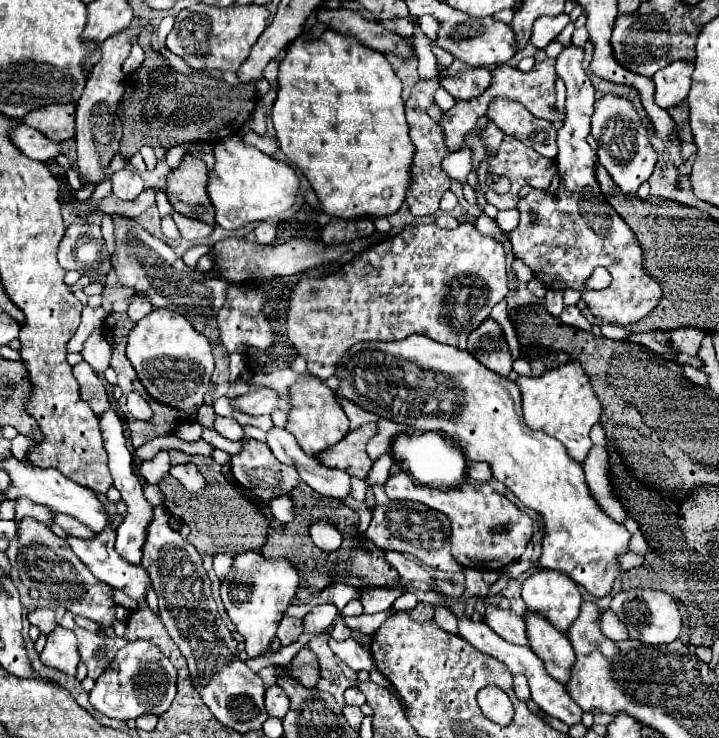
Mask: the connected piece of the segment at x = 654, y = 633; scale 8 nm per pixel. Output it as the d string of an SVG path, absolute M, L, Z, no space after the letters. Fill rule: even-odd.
M628 590L628 592L618 592L618 594L612 596L610 608L626 624L628 634L630 634L632 640L640 640L640 642L646 642L650 646L670 644L672 640L678 638L680 628L682 628L678 604L668 594L664 594L664 592L656 592L656 590Z

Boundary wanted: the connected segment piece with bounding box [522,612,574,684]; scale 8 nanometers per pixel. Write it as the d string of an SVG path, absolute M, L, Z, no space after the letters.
M524 612L524 622L528 630L528 642L532 652L544 662L546 672L566 684L570 680L570 668L574 664L574 650L564 634L560 634L550 622L544 622L538 614Z

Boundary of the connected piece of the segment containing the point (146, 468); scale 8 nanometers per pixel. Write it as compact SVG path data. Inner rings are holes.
M158 452L152 460L146 460L140 464L138 474L148 482L148 484L158 484L170 470L170 458L168 452Z

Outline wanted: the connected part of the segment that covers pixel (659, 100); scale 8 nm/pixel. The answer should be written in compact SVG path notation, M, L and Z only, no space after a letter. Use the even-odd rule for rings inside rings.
M678 60L654 74L656 84L656 104L660 108L672 108L686 100L690 92L690 74L694 66L690 62Z

